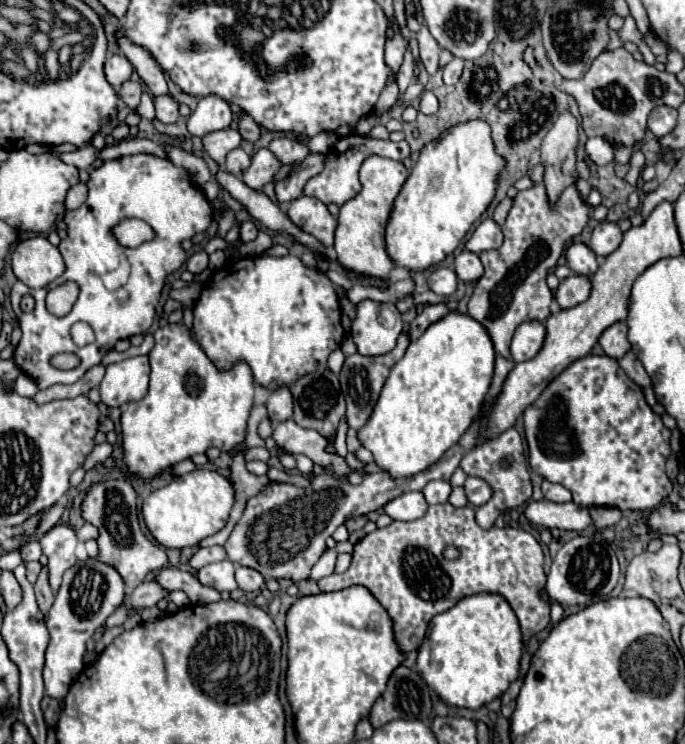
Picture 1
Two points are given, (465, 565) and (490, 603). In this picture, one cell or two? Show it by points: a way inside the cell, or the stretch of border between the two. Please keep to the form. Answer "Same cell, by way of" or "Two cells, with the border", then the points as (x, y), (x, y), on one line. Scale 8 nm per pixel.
Two cells, with the border (422, 644), (427, 636), (432, 618), (436, 614), (449, 610), (464, 596), (480, 592), (493, 592), (504, 596), (518, 617), (523, 643), (526, 644)

